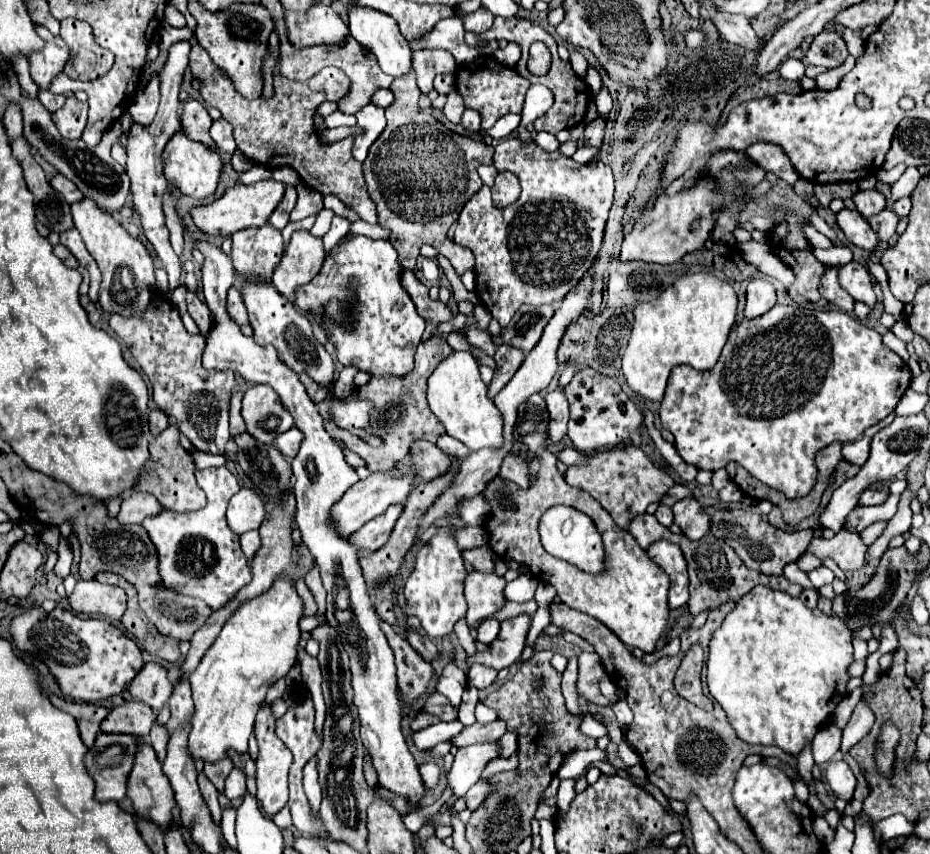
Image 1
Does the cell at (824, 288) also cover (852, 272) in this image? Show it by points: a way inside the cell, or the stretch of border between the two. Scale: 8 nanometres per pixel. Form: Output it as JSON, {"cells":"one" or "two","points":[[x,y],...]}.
{"cells":"two","points":[[838,267],[839,285],[845,291],[848,291],[849,295],[856,302]]}

